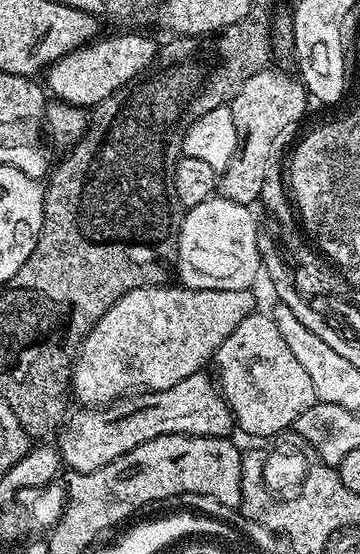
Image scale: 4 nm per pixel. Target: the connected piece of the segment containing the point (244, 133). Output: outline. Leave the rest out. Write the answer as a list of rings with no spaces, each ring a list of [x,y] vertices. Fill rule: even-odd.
[[[274,67],[257,71],[257,75],[249,75],[249,79],[245,79],[241,91],[237,91],[230,103],[233,127],[237,127],[237,151],[229,167],[218,174],[217,189],[221,196],[248,207],[262,198],[265,171],[276,164],[277,151],[286,150],[296,140],[299,124],[307,113],[307,101],[309,94],[302,80]]]

